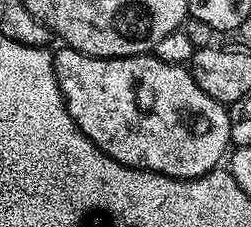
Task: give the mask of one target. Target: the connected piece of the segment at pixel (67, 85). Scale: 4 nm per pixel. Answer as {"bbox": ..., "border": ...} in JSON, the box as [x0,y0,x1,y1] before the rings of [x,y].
{"bbox":[54,48,231,180],"border":[[[62,48],[54,54],[54,71],[60,92],[66,101],[66,113],[115,163],[124,162],[139,171],[166,174],[172,180],[198,179],[217,171],[218,161],[231,149],[230,112],[223,103],[212,100],[196,84],[186,66],[168,64],[153,56],[134,58],[97,58],[79,50]]]}

